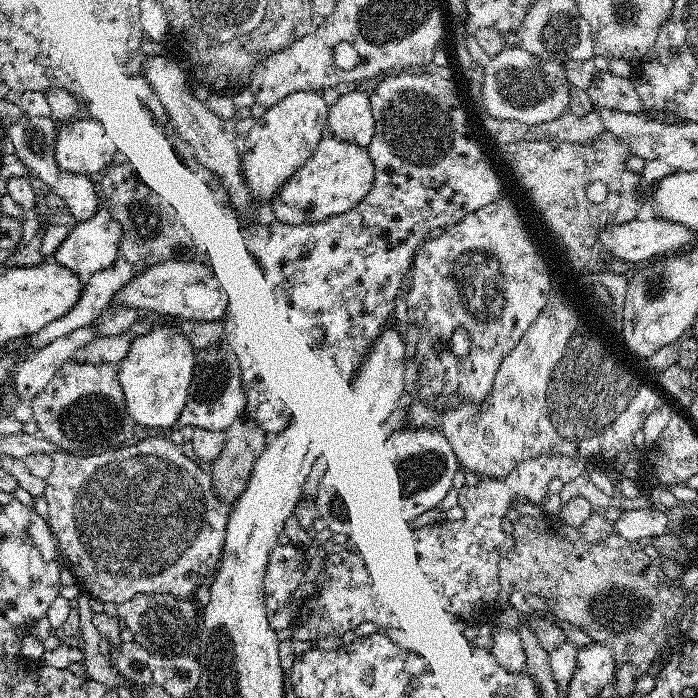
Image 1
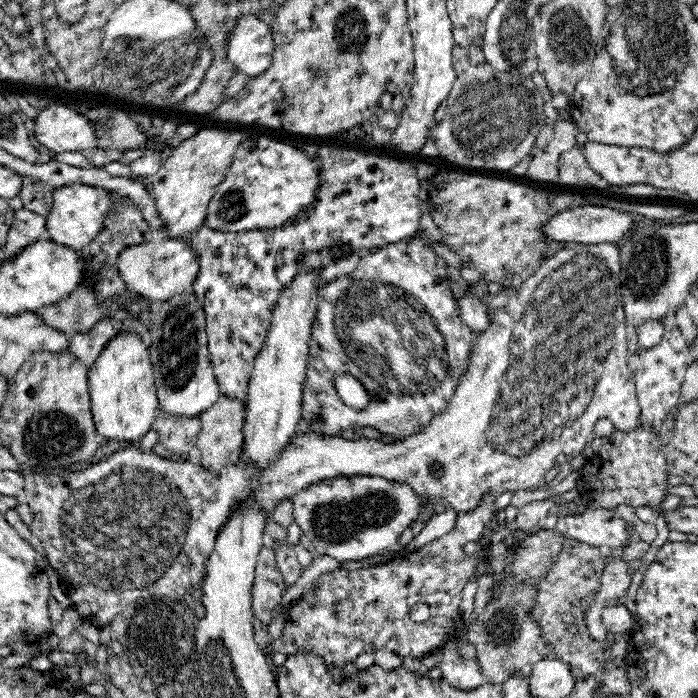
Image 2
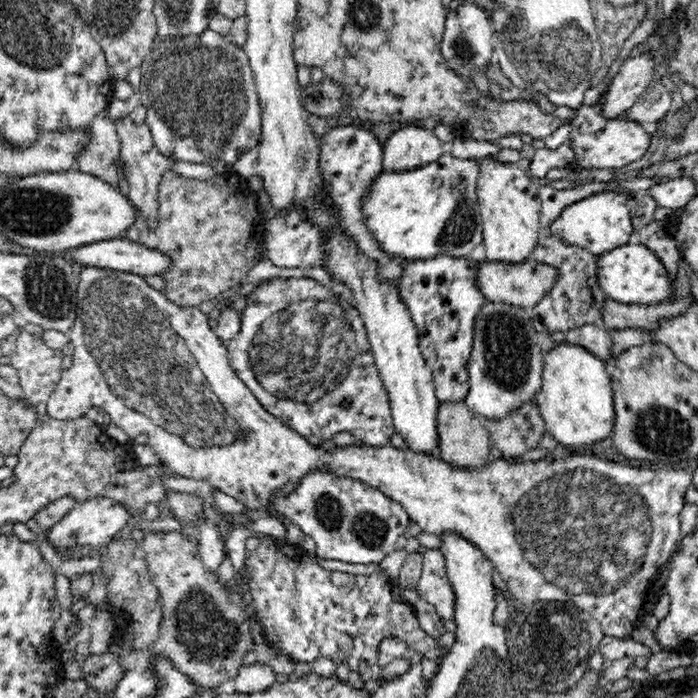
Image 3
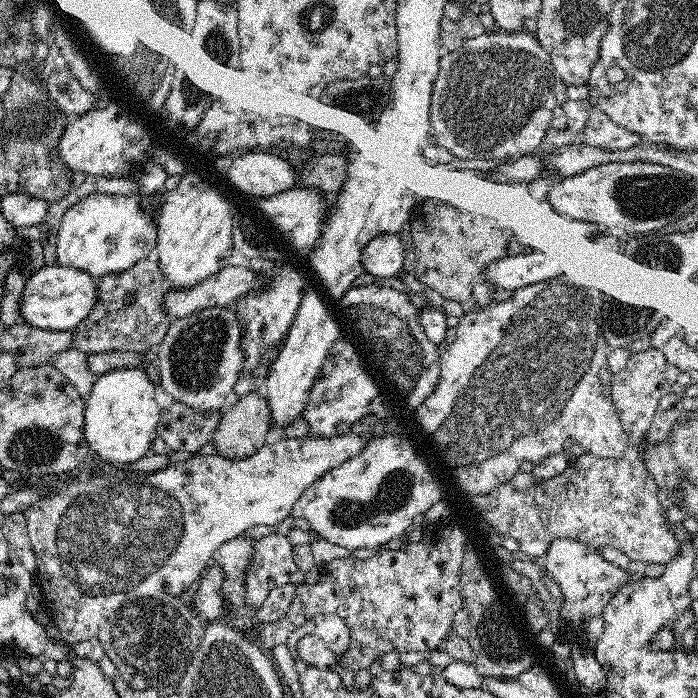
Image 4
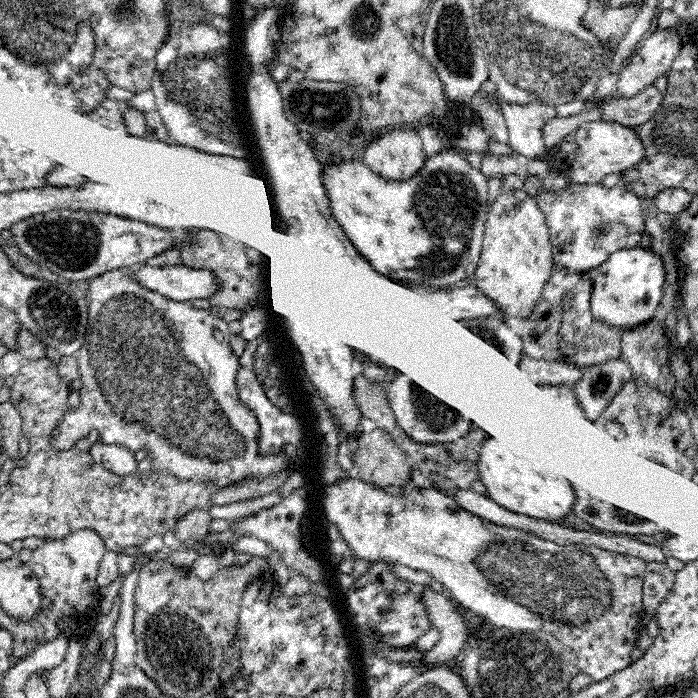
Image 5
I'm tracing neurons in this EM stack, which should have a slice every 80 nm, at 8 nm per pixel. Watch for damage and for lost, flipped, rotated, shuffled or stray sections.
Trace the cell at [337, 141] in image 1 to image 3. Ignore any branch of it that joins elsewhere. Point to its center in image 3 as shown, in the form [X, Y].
[412, 219]

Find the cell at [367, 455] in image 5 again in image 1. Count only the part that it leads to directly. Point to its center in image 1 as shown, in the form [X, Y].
[230, 473]

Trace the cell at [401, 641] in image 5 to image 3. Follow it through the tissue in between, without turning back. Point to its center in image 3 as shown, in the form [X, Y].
[433, 586]

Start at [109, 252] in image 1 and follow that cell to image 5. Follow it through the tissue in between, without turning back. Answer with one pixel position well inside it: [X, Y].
[587, 224]

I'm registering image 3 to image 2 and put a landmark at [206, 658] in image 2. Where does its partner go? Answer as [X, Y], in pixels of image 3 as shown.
[498, 662]

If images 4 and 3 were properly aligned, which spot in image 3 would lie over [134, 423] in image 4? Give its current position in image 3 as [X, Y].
[567, 413]

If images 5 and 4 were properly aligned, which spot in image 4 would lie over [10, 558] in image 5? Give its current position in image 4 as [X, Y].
[643, 576]

